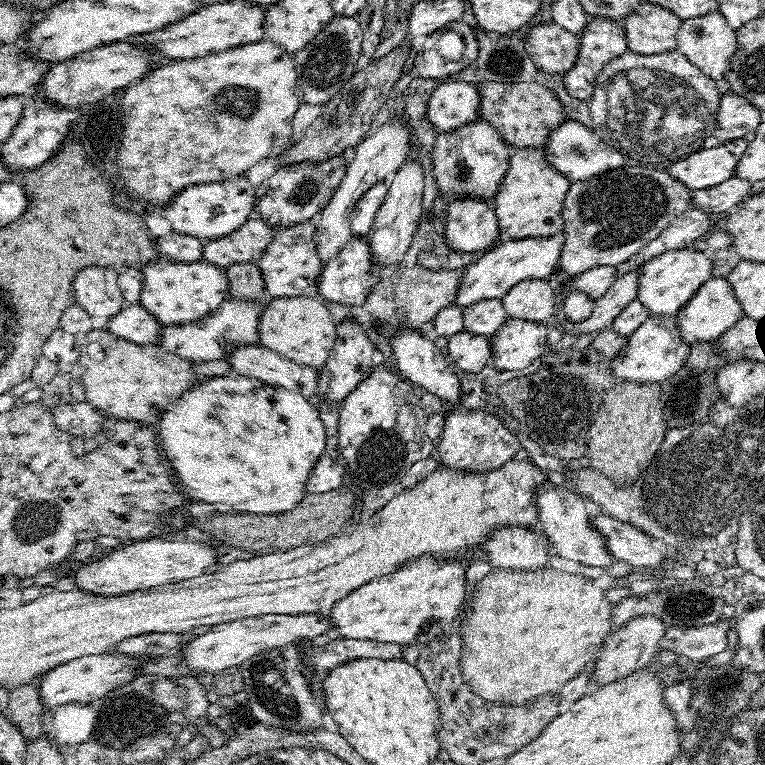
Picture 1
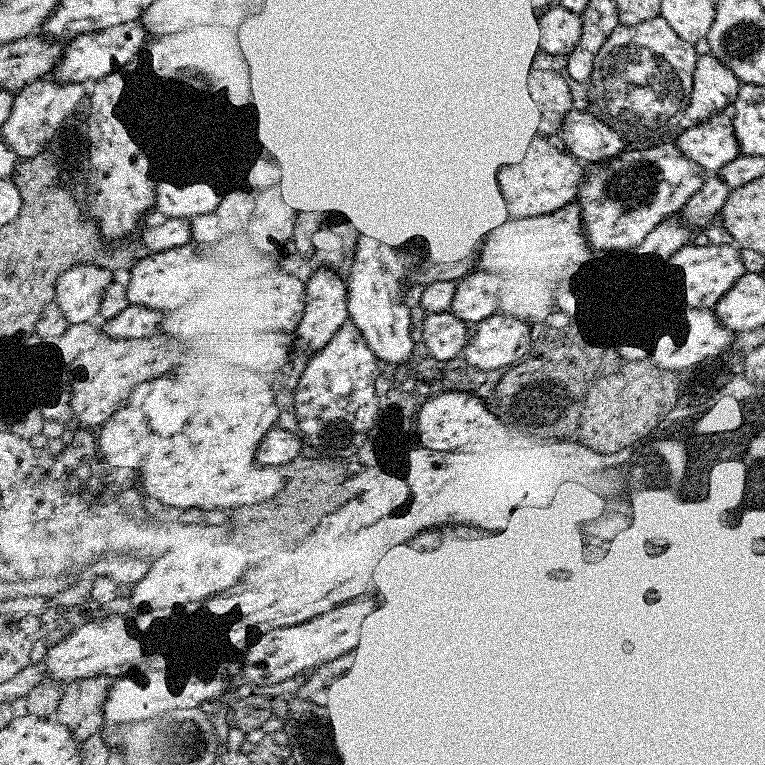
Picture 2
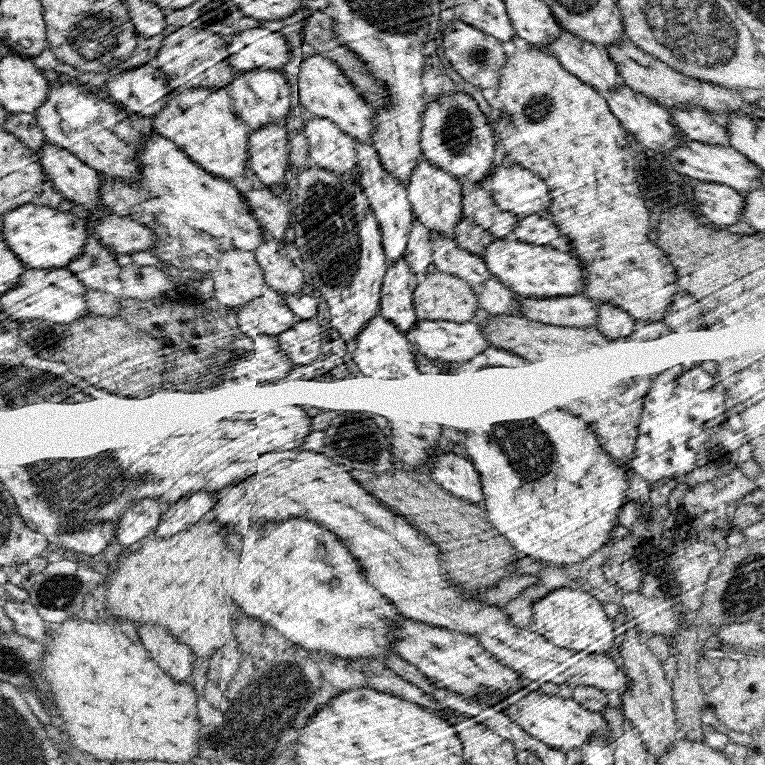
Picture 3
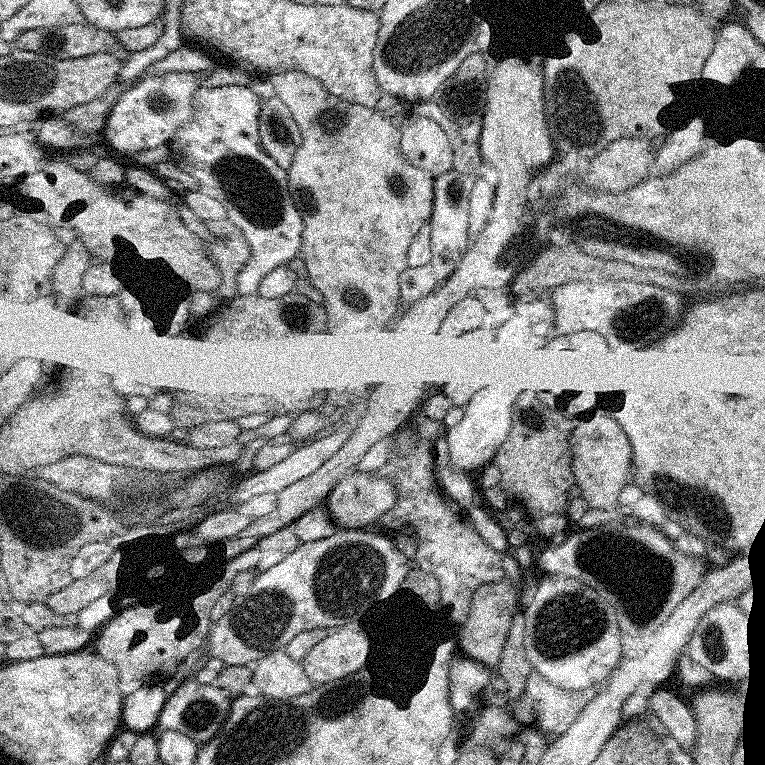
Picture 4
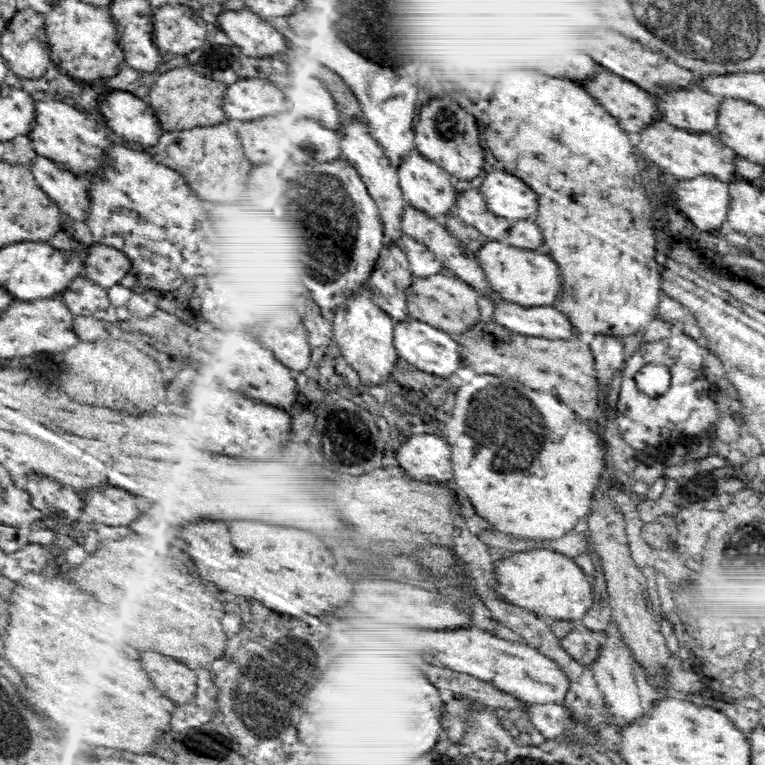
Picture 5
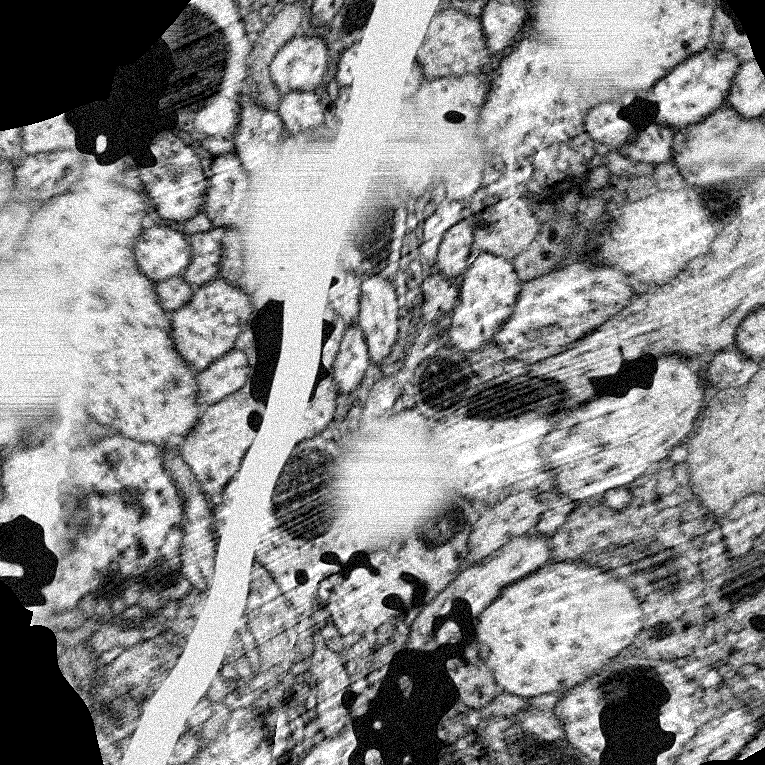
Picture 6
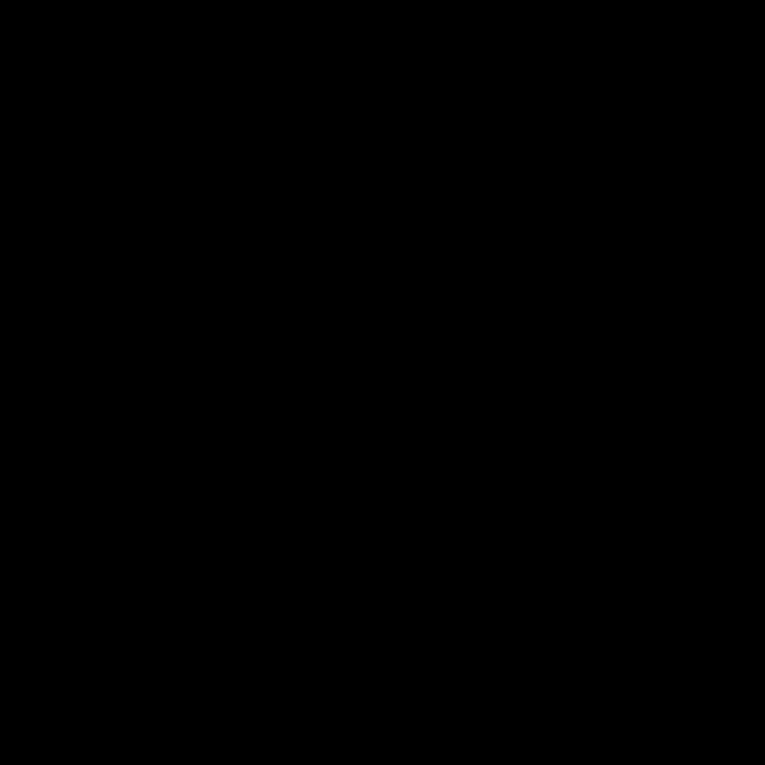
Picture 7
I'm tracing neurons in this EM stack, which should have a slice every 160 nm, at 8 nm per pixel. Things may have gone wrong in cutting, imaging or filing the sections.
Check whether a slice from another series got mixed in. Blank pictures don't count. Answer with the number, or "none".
4

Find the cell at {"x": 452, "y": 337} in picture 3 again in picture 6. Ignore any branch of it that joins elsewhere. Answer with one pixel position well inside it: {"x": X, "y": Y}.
{"x": 353, "y": 359}

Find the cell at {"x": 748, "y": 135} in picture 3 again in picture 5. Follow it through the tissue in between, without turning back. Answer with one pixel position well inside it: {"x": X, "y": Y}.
{"x": 749, "y": 133}

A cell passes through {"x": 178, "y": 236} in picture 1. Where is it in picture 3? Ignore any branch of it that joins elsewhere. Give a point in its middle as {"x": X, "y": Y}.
{"x": 528, "y": 228}

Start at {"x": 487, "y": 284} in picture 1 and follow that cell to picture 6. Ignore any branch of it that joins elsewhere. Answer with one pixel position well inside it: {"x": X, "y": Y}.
{"x": 533, "y": 117}

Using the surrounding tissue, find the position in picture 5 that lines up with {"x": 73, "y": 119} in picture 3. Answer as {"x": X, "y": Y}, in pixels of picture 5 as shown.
{"x": 81, "y": 155}

